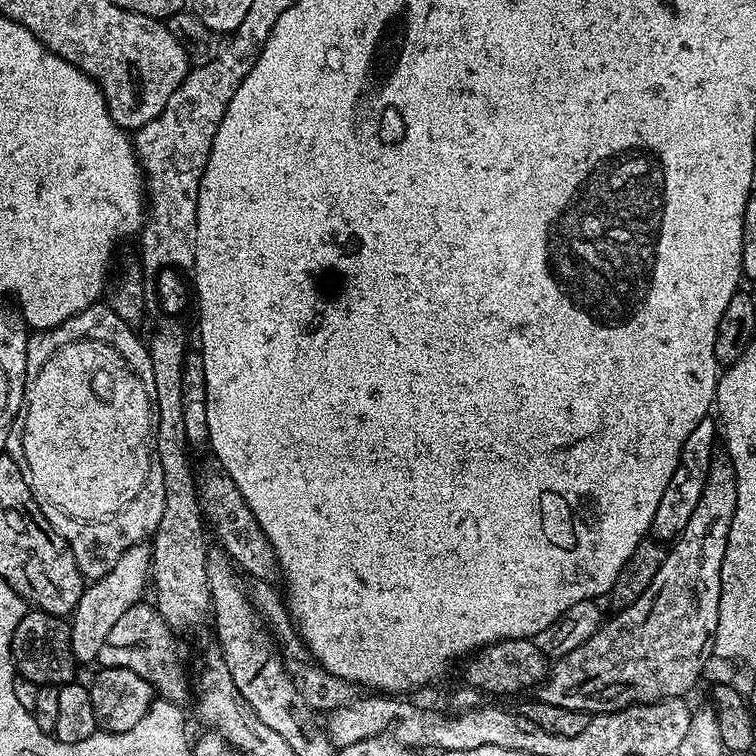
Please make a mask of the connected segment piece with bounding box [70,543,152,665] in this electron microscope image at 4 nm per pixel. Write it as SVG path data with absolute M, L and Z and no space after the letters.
M147 543L136 544L114 566L105 576L93 580L87 585L78 602L76 611L70 617L72 625L72 653L81 665L88 664L99 657L102 646L106 642L106 634L110 629L130 610L134 605L141 603L144 587L149 587L150 573L152 571L152 550Z

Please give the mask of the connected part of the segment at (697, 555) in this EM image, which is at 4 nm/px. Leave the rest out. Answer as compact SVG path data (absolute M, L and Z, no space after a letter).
M713 463L706 478L706 490L690 514L682 535L671 545L665 555L654 582L633 604L624 604L613 620L605 619L589 640L582 642L578 650L559 657L539 689L539 699L550 706L562 706L566 710L582 710L589 714L616 712L631 704L646 704L657 700L680 698L700 680L708 659L713 659L715 632L718 630L720 575L726 554L730 526L734 522L734 510L738 506L736 472L731 463Z

